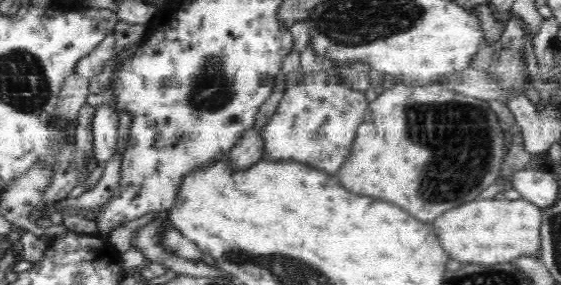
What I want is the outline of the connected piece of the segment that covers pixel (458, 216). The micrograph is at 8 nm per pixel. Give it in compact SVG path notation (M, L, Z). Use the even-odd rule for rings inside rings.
M480 198L459 204L432 218L430 228L441 247L453 259L482 265L511 262L519 253L539 253L538 230L542 210L525 198Z

